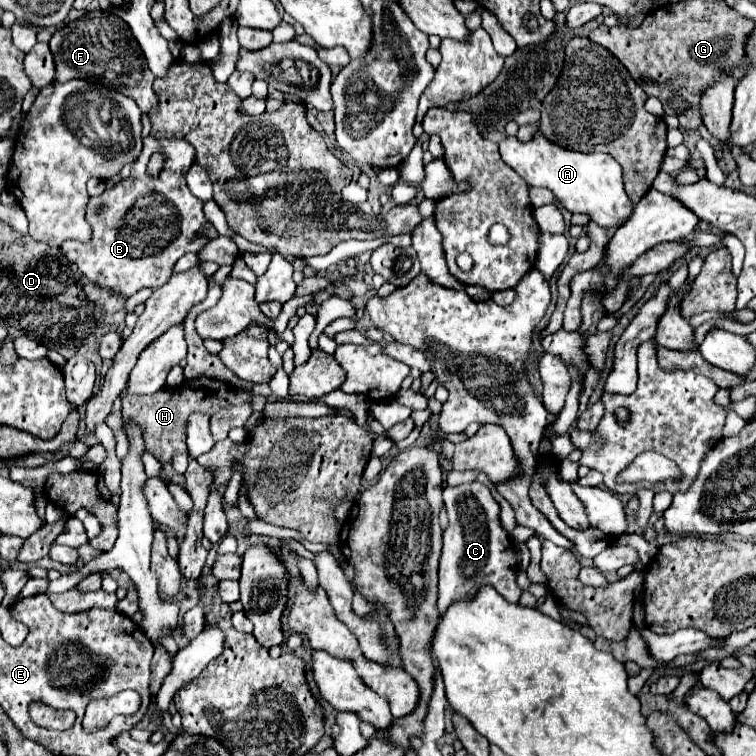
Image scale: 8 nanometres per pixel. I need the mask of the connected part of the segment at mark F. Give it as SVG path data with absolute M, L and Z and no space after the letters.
M103 11L87 13L85 17L55 31L49 43L57 67L55 79L59 83L65 83L69 79L89 79L93 83L103 83L109 89L133 97L139 109L147 113L157 105L157 95L151 89L155 75L147 67L143 51L129 31L131 29L127 29L127 23L123 19Z

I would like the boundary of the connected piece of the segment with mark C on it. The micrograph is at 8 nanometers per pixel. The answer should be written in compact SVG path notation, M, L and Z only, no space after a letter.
M473 481L457 487L443 487L443 501L449 515L449 527L443 533L443 551L439 563L439 611L451 601L475 593L479 585L493 585L509 603L517 603L521 589L515 583L517 557L509 533L501 525L501 507L487 485Z

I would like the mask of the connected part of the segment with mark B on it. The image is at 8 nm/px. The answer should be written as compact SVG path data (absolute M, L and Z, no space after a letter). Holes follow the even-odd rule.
M147 139L147 143L143 143L143 151L139 153L139 157L133 161L133 169L131 175L127 179L121 179L113 189L105 189L105 193L101 193L99 197L91 197L87 203L87 223L91 225L91 241L81 243L81 241L63 241L61 243L61 253L65 259L69 259L71 263L75 263L79 267L79 271L97 287L107 289L111 295L117 297L131 297L141 289L159 289L163 287L169 277L171 277L171 267L177 263L177 259L181 259L187 251L195 251L199 253L211 239L207 235L201 233L201 229L207 225L207 217L203 213L203 201L199 201L195 195L191 195L191 191L187 189L185 183L185 175L187 169L193 165L193 149L191 145L187 145L187 141L179 141L179 139L171 139L171 141L153 141ZM153 151L161 151L165 155L165 165L161 171L161 177L155 181L151 179L145 169L147 169L147 161L151 157ZM147 197L147 207L145 211L131 211L133 205ZM103 205L103 211L97 213L97 209Z

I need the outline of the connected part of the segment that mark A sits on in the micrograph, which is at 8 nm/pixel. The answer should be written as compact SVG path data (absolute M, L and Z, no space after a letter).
M535 133L535 137L527 143L521 143L517 137L505 137L499 143L499 153L503 161L531 187L551 189L567 211L587 213L601 227L613 227L627 221L633 211L633 205L623 189L621 165L607 157L607 153L579 153L563 149L543 137L543 133Z

